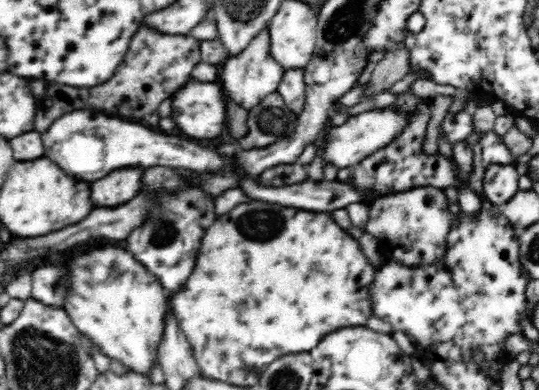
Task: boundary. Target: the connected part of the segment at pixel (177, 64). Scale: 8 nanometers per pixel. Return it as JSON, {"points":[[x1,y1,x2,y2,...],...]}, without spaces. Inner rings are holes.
{"points":[[142,23,132,37,130,51,126,53,124,61,104,85,74,91,74,87,70,85,46,83,46,80,32,81,34,95,42,99,42,109,38,109,36,117,36,131,46,131,64,113,76,109,94,109,104,115,134,119,152,115,158,105,190,77,188,73,192,73,194,66,202,62,200,43,198,38,190,34,164,33,150,24],[46,101,50,101,50,105,46,105]]}

